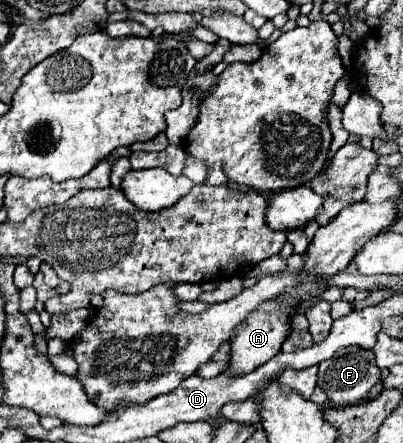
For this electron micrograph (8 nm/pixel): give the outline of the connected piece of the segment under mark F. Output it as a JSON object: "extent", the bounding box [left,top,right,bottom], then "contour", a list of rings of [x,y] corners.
{"extent":[318,347,380,407],"contour":[[[348,347],[348,351],[340,351],[336,359],[322,361],[318,371],[318,385],[338,407],[360,403],[366,397],[366,393],[372,389],[372,385],[376,385],[378,381],[380,381],[380,369],[376,365],[374,353],[370,349],[360,349],[360,347]]]}

